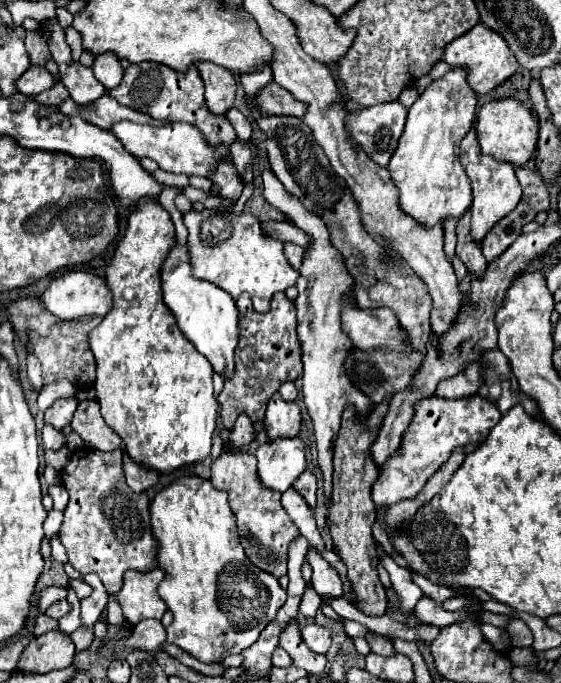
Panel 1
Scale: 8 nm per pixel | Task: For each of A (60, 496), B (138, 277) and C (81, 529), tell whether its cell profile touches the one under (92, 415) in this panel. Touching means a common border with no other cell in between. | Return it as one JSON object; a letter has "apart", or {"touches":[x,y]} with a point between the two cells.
{"A":"apart","B":{"touches":[107,423]},"C":{"touches":[103,450]}}

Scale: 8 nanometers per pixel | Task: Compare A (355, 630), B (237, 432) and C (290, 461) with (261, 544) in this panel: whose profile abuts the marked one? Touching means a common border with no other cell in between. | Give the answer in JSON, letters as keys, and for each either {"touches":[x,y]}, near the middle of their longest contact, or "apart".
{"A":"apart","B":{"touches":[231,451]},"C":{"touches":[261,480]}}

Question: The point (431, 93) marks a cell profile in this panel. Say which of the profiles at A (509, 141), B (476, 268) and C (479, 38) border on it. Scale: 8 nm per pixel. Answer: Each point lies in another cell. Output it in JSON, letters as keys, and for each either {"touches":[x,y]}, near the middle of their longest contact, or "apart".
{"A":{"touches":[474,116]},"B":{"touches":[462,214]},"C":{"touches":[465,79]}}

